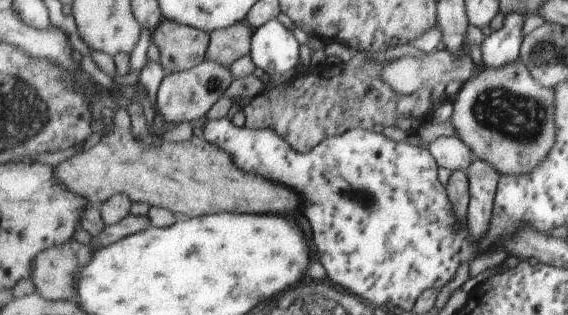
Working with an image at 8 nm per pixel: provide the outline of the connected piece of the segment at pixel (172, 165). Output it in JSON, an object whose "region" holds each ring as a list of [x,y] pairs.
{"region":[[[115,108],[113,128],[91,149],[76,153],[70,159],[58,164],[56,175],[74,193],[84,196],[91,203],[101,206],[117,193],[127,193],[133,202],[149,203],[169,209],[180,217],[200,217],[222,213],[273,212],[287,216],[297,208],[297,194],[282,184],[271,183],[265,177],[250,175],[235,166],[232,156],[211,144],[205,137],[192,137],[181,143],[153,142],[153,146],[141,143],[133,136],[131,116],[127,108]]]}

